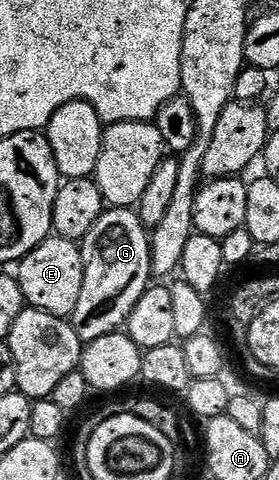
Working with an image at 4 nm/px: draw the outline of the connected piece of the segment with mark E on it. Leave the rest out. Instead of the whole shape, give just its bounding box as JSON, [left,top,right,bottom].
[17,234,85,318]

